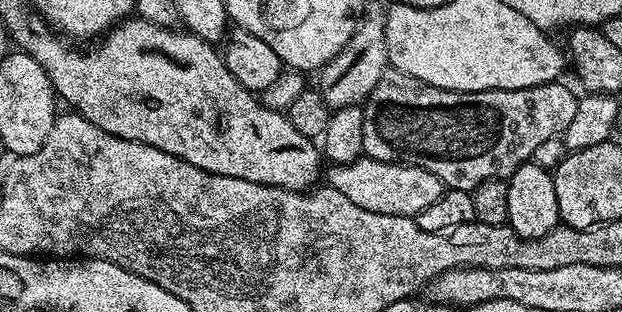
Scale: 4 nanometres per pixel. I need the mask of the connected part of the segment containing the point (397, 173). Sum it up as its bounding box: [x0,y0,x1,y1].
[326,156,446,218]

